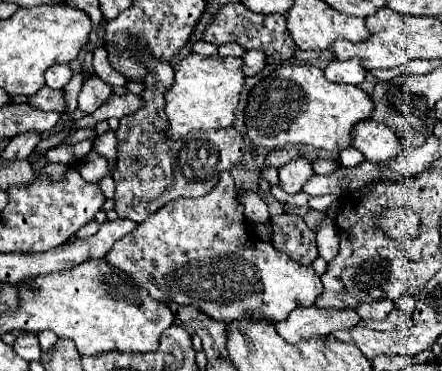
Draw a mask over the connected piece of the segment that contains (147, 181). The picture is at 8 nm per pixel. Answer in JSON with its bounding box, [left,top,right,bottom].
[114,57,244,223]

